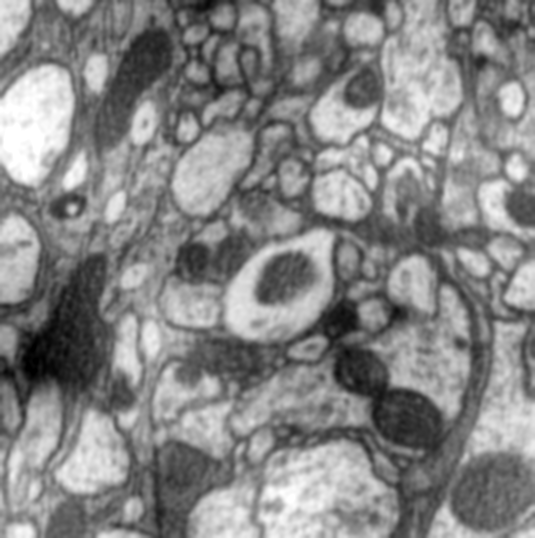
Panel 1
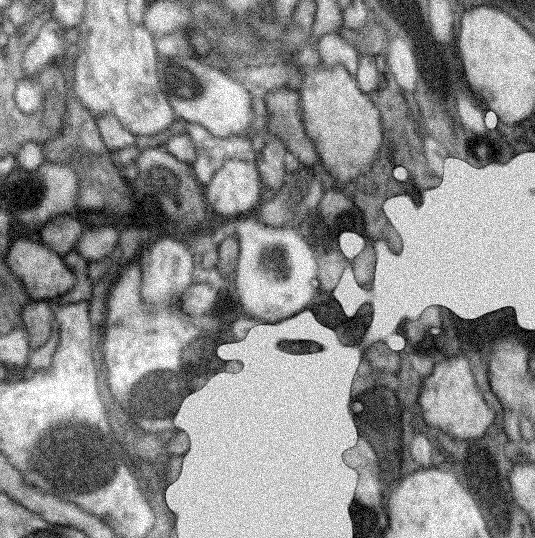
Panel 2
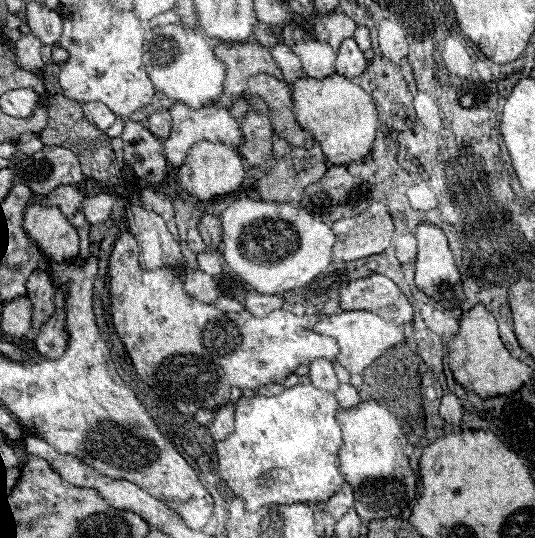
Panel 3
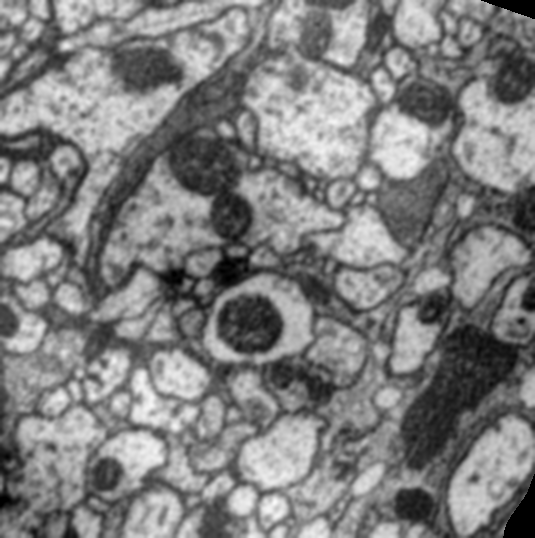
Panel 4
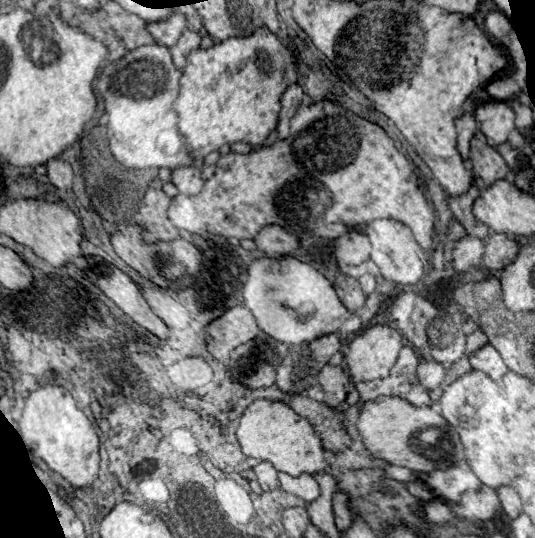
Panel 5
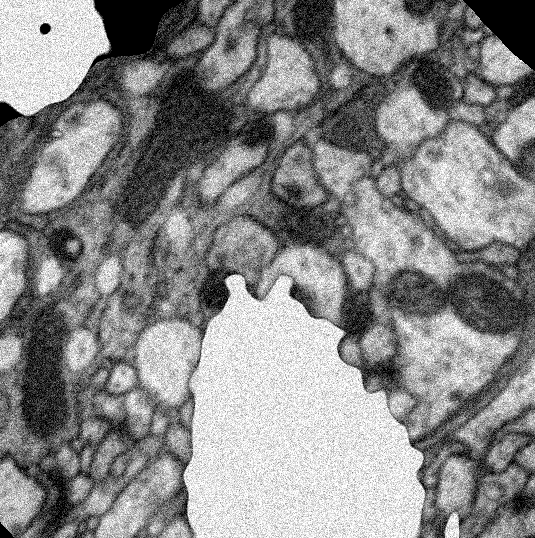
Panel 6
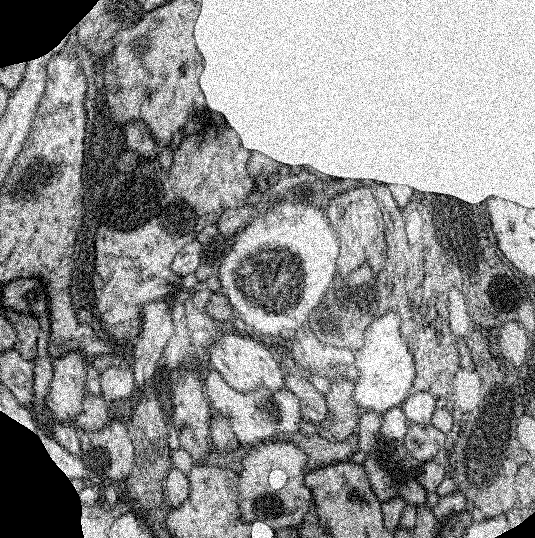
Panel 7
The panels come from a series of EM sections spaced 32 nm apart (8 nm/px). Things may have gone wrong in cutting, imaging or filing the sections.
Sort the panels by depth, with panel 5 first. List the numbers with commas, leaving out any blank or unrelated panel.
5, 2, 1, 6, 3, 4, 7

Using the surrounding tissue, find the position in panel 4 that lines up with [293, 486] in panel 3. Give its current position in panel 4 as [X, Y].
[327, 81]

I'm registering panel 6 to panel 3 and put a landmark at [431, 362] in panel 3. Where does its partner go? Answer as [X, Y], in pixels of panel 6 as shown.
[319, 111]

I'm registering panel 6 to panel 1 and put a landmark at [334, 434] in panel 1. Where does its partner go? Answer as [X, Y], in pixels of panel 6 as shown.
[439, 232]

